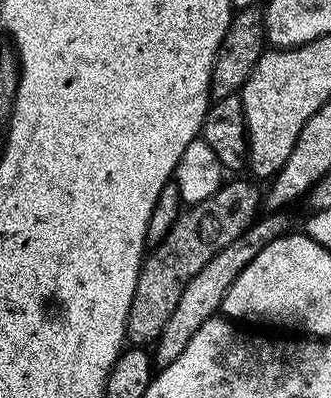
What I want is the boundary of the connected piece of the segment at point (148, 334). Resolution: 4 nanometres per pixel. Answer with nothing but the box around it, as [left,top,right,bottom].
[126,181,261,347]

